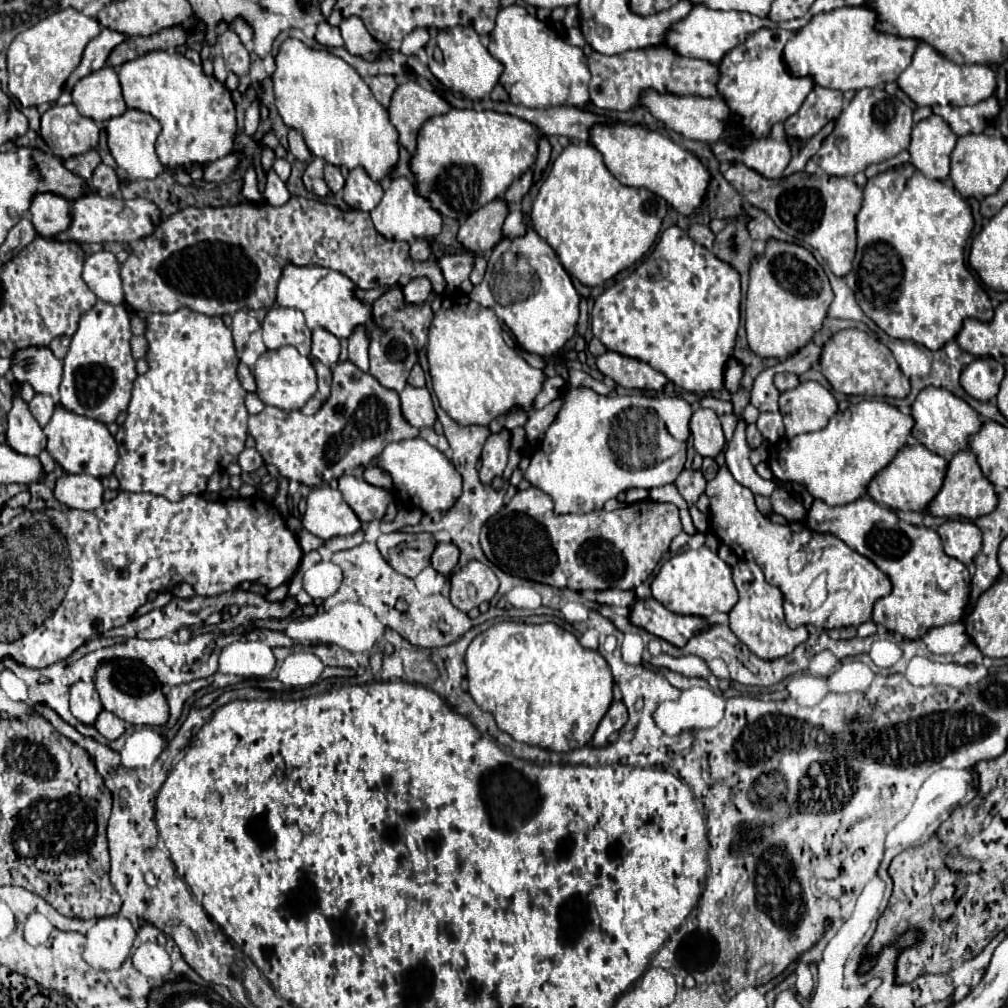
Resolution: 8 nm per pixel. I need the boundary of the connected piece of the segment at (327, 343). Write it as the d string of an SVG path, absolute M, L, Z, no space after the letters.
M315 329L313 331L313 345L311 345L311 355L319 359L323 365L333 367L339 359L339 339L331 335L325 329Z

